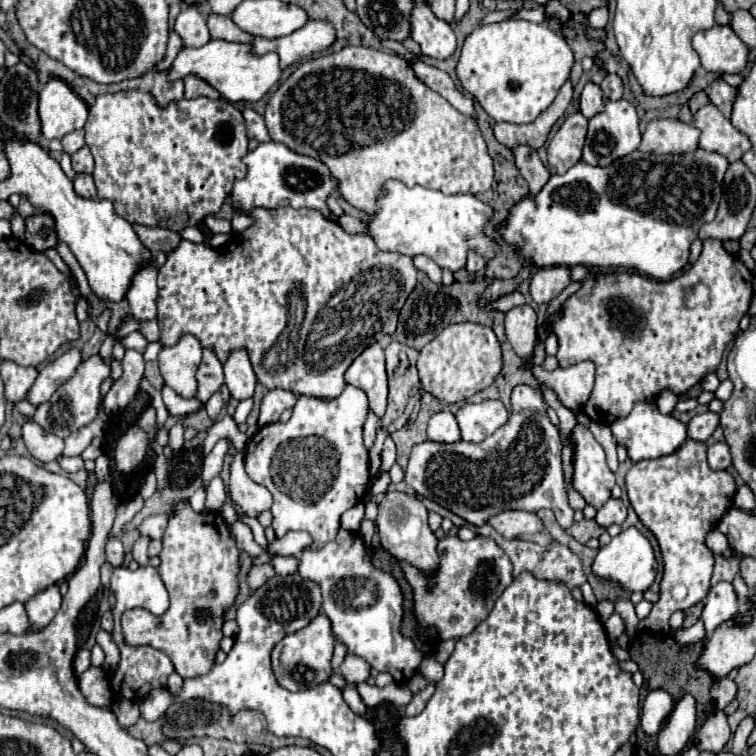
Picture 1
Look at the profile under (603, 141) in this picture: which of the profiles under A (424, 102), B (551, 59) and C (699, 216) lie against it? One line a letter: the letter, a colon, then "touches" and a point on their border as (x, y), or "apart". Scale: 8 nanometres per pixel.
A: apart
B: apart
C: touches (610, 162)

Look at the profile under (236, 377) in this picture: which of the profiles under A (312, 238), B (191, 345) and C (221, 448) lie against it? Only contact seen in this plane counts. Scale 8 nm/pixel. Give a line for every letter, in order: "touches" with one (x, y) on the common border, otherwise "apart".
A: touches (248, 357)
B: apart
C: apart

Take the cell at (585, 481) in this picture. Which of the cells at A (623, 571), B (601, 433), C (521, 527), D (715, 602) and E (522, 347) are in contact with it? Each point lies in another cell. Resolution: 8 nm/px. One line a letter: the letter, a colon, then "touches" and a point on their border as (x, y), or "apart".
A: apart
B: touches (603, 448)
C: apart
D: apart
E: apart

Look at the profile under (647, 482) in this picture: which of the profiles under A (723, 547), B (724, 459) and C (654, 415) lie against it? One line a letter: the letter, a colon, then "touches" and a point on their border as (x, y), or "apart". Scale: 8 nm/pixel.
A: touches (707, 543)
B: touches (709, 463)
C: touches (663, 455)

